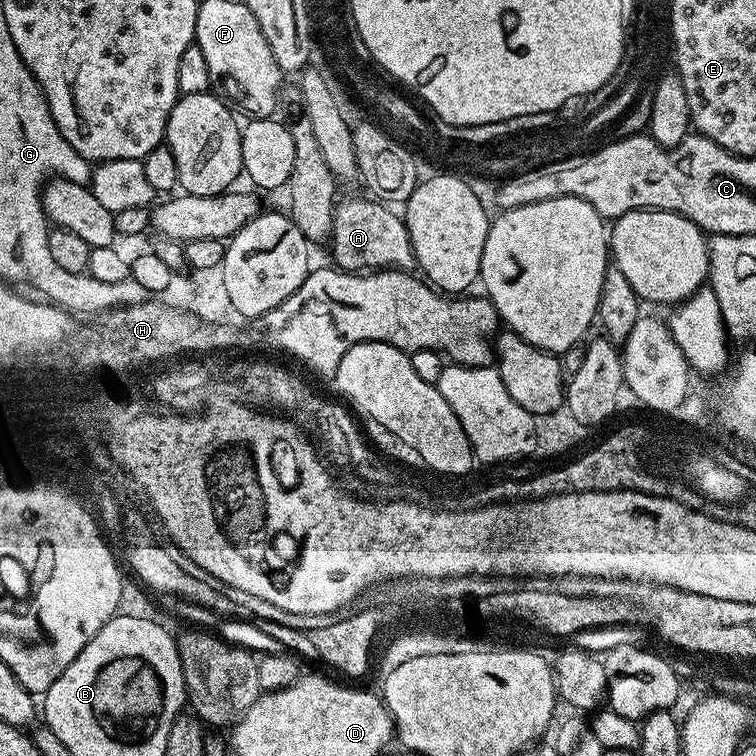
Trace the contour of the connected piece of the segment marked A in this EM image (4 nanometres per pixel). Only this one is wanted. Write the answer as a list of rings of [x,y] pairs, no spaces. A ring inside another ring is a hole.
[[[344,200],[335,205],[330,221],[330,245],[335,267],[345,272],[408,270],[416,264],[412,243],[403,219],[391,207],[368,200]]]

